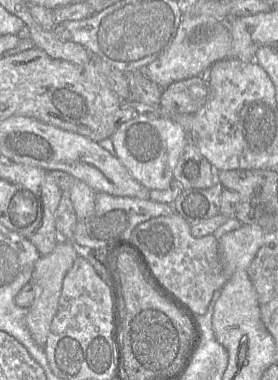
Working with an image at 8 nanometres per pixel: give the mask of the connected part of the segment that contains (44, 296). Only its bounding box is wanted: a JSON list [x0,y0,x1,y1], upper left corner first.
[26,243,78,347]

